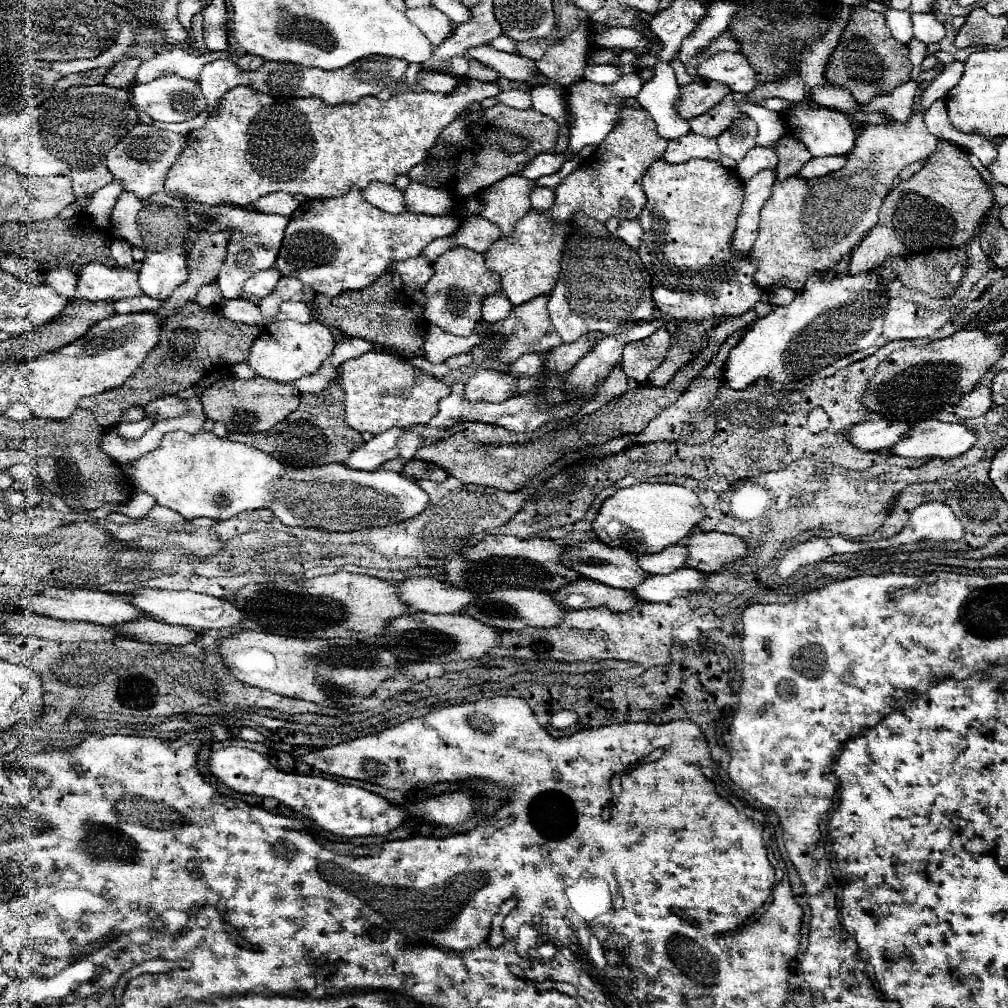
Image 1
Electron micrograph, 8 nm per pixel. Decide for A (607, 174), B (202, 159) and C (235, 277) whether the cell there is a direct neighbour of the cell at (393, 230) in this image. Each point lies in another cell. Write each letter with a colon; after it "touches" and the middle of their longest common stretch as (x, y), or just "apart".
A: touches (440, 237)
B: touches (337, 196)
C: touches (281, 241)

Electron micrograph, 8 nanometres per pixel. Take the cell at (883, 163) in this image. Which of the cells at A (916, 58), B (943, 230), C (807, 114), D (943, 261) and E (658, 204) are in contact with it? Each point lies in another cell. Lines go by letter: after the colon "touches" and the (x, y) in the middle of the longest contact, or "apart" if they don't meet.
A: apart
B: touches (876, 223)
C: touches (855, 140)
D: apart
E: touches (755, 273)

